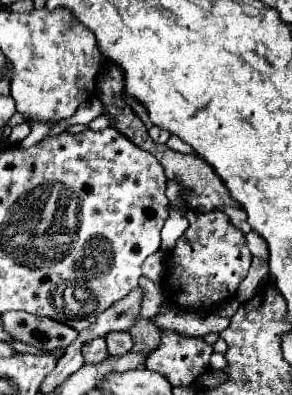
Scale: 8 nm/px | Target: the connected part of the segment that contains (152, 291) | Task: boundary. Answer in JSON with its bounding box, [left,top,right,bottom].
[137,276,166,320]

